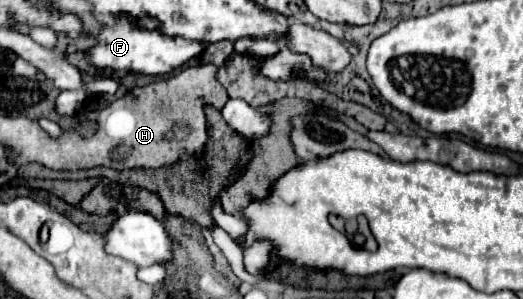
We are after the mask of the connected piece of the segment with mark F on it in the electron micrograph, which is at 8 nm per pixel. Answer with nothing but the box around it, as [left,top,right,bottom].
[89,16,203,74]

